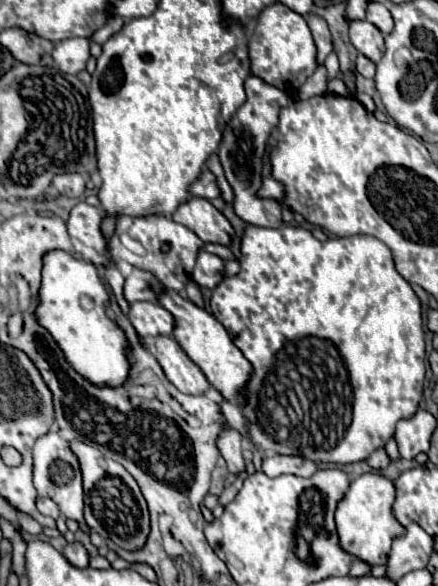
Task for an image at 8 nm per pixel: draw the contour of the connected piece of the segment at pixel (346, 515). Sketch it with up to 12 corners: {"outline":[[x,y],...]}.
{"outline":[[380,473],[352,479],[336,509],[340,545],[368,565],[388,559],[404,527]]}

